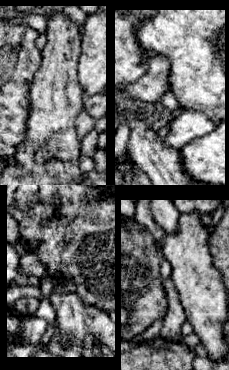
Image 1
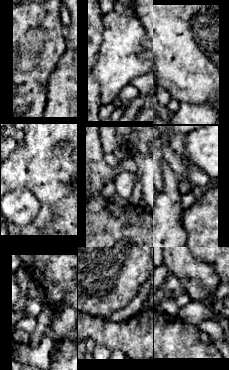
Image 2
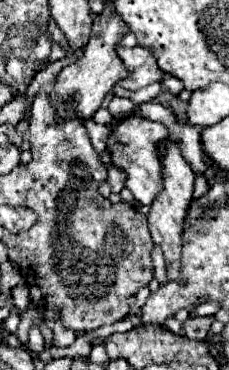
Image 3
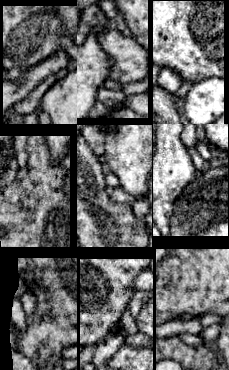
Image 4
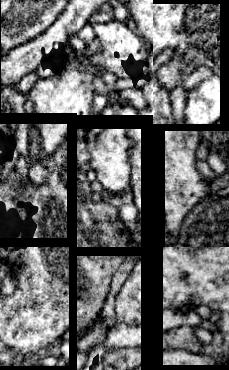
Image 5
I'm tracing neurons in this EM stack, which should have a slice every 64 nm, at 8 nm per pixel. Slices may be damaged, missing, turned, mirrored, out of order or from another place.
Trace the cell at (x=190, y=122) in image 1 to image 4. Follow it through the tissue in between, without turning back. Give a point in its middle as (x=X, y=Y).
(x=206, y=103)

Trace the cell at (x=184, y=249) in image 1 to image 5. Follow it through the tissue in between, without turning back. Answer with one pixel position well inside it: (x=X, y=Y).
(x=181, y=186)

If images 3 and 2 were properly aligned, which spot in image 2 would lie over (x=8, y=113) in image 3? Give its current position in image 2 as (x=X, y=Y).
(x=20, y=108)

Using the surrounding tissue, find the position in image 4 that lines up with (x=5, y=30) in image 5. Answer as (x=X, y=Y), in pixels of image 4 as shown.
(x=13, y=47)

